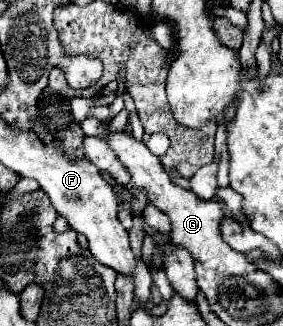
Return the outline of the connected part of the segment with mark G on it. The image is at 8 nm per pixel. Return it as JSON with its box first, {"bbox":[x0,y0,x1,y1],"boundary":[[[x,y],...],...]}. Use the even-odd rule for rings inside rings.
{"bbox":[106,128,258,284],"boundary":[[[108,128],[108,136],[106,136],[108,144],[112,146],[112,150],[116,152],[118,160],[128,168],[130,176],[132,176],[132,186],[142,188],[148,192],[150,204],[154,204],[156,208],[160,208],[172,224],[172,244],[180,246],[184,250],[188,250],[196,262],[196,270],[202,278],[206,278],[208,284],[222,284],[226,278],[234,278],[234,276],[248,276],[252,272],[258,272],[256,266],[252,262],[248,262],[244,258],[244,254],[232,250],[220,232],[220,224],[224,220],[224,210],[222,204],[218,200],[200,200],[194,192],[188,192],[176,184],[170,182],[168,174],[164,172],[158,156],[154,156],[146,144],[138,142],[132,138],[132,134],[126,132],[110,132]]]}

